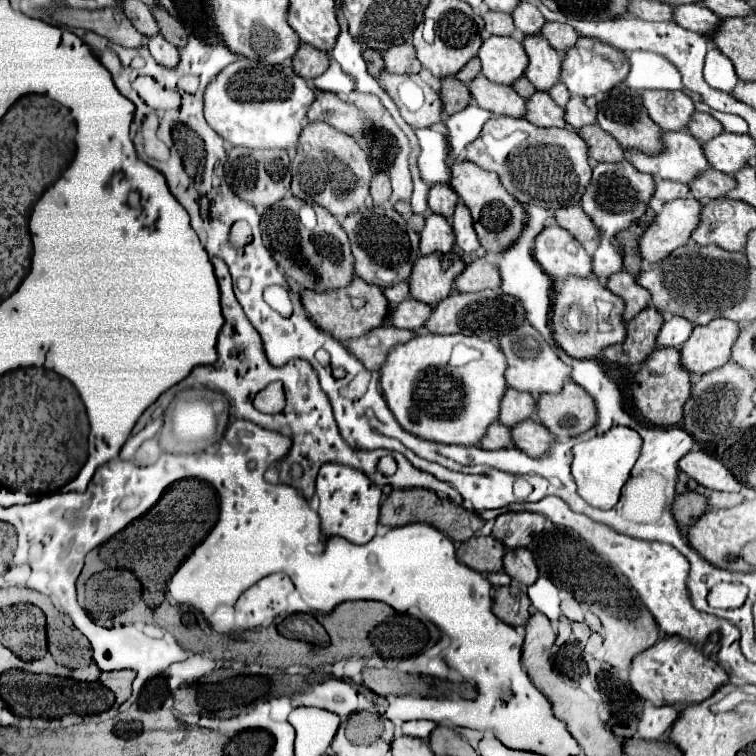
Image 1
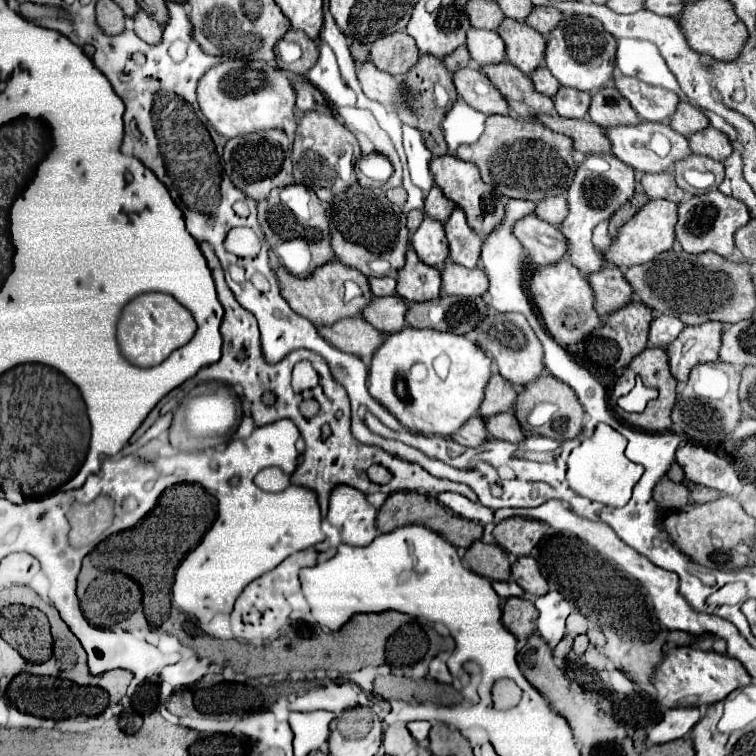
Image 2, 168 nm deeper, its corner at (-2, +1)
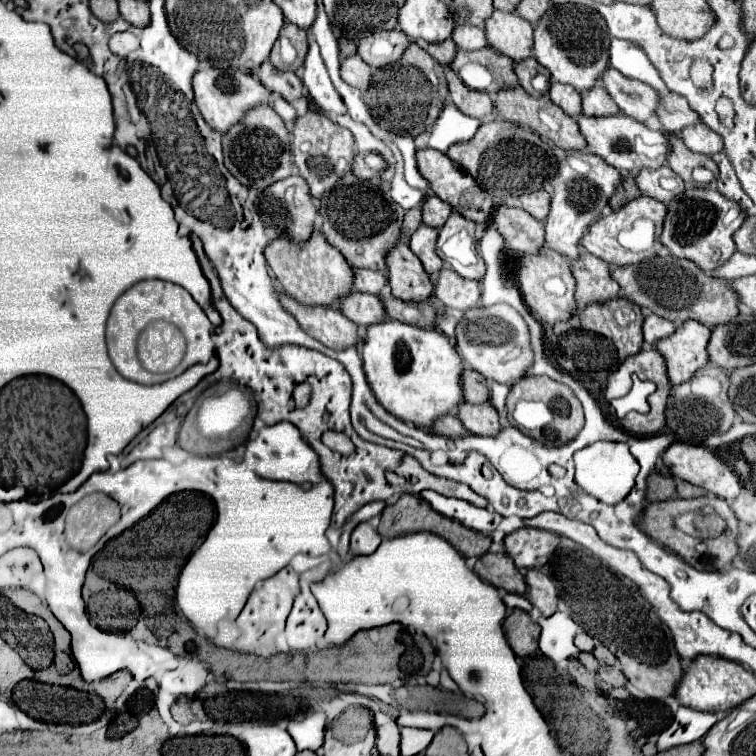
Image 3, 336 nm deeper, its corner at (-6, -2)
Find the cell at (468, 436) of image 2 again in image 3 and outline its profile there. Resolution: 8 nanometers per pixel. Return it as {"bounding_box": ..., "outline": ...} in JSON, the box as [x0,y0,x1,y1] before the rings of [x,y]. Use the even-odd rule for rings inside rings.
{"bounding_box":[429,414,467,438],"outline":[[[445,414],[443,418],[439,418],[439,422],[435,422],[435,426],[429,426],[431,432],[435,434],[443,434],[447,438],[453,438],[453,436],[465,436],[467,430],[463,428],[463,424],[459,422],[459,418],[455,418],[453,414]]]}

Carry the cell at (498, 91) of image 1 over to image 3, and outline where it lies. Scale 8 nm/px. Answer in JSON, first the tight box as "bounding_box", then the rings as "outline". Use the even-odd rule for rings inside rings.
{"bounding_box":[445,70,495,118],"outline":[[[445,70],[445,78],[447,78],[451,102],[459,110],[463,110],[463,114],[473,116],[473,118],[491,118],[493,116],[495,108],[493,108],[493,100],[489,98],[487,92],[467,88],[453,70]]]}

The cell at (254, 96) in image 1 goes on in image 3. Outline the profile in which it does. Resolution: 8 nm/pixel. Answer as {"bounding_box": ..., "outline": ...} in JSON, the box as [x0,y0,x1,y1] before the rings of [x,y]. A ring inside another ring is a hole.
{"bounding_box":[193,66,271,132],"outline":[[[205,66],[195,72],[193,76],[193,92],[195,92],[195,104],[203,116],[203,120],[217,132],[227,132],[233,124],[237,124],[247,110],[251,110],[257,104],[269,104],[271,92],[253,76],[241,70],[219,70]]]}

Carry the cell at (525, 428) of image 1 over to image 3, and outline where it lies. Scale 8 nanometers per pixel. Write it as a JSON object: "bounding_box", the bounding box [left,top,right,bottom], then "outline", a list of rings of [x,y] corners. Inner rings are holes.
{"bounding_box":[455,402,501,436],"outline":[[[461,402],[457,406],[457,414],[455,416],[463,422],[463,426],[471,434],[493,436],[493,434],[497,434],[497,430],[501,430],[497,410],[489,402],[483,402],[483,404]]]}

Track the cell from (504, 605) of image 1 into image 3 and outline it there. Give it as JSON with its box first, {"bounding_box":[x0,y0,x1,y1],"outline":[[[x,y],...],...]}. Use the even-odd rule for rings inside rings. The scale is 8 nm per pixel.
{"bounding_box":[503,610,539,658],"outline":[[[513,610],[505,622],[503,622],[503,630],[507,636],[509,646],[513,648],[513,652],[521,658],[537,652],[539,648],[539,626],[531,620],[531,616],[523,610]]]}

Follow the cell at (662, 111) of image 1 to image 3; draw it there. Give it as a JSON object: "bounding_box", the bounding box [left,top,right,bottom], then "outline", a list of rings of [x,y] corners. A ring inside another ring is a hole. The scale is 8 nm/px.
{"bounding_box":[601,68,659,122],"outline":[[[607,68],[601,76],[601,82],[605,84],[605,90],[615,100],[619,110],[639,122],[649,120],[649,116],[655,114],[655,108],[659,104],[659,94],[637,80],[631,80],[623,74],[619,74],[615,68]]]}

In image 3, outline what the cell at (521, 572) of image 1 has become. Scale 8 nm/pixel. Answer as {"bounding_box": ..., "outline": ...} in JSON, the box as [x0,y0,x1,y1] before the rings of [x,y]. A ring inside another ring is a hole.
{"bounding_box":[527,570,557,616],"outline":[[[529,570],[527,576],[527,600],[541,612],[541,616],[549,616],[557,610],[557,588],[549,576],[541,570]]]}

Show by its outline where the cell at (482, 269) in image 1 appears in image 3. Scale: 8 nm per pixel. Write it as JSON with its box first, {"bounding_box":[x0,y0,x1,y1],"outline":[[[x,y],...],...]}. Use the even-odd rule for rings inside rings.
{"bounding_box":[435,268,481,312],"outline":[[[441,268],[439,278],[435,280],[435,296],[447,310],[465,312],[467,308],[477,306],[481,284],[477,280],[461,278],[451,268]]]}

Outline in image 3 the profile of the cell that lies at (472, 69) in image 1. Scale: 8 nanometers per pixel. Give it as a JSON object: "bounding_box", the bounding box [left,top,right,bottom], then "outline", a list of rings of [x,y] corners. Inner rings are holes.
{"bounding_box":[417,38,457,66],"outline":[[[451,38],[447,42],[433,42],[433,44],[429,44],[429,42],[417,42],[417,44],[423,50],[427,50],[443,66],[447,66],[449,64],[449,58],[453,58],[455,52],[457,52],[457,46],[455,46],[455,42]]]}

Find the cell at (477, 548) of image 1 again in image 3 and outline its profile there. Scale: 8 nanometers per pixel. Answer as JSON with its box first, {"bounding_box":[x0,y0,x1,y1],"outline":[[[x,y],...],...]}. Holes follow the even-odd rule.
{"bounding_box":[475,554,527,594],"outline":[[[483,554],[475,564],[475,572],[479,574],[479,578],[493,584],[495,588],[503,588],[511,594],[527,592],[525,576],[517,570],[517,566],[507,554]]]}

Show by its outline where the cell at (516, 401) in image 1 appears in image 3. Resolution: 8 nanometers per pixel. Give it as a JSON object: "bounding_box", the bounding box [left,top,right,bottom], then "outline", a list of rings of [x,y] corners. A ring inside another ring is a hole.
{"bounding_box":[463,368,489,404],"outline":[[[471,368],[463,370],[463,400],[469,404],[483,404],[489,400],[489,388],[485,378]]]}

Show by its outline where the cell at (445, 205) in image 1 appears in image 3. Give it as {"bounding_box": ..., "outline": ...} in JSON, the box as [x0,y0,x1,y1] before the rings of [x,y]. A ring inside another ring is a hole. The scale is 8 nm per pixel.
{"bounding_box":[421,196,451,228],"outline":[[[429,196],[425,198],[423,206],[421,206],[421,212],[423,212],[423,222],[431,228],[439,228],[445,224],[445,220],[449,218],[451,214],[451,206],[447,206],[447,202],[439,200],[437,196]]]}

